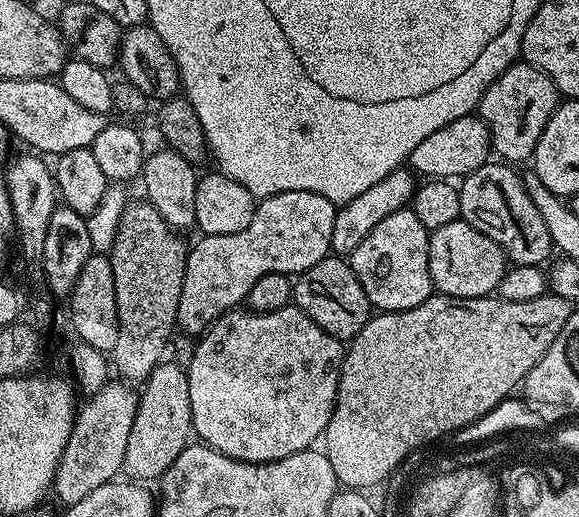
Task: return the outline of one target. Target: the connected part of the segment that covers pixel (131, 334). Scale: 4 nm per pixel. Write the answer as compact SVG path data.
M140 201L140 203L133 202L126 206L126 209L120 217L120 223L118 225L117 237L114 239L114 244L111 246L109 252L109 258L111 264L113 265L113 279L114 279L114 288L116 290L116 302L117 302L117 315L118 315L118 333L117 333L117 342L114 346L113 351L111 352L111 363L115 367L120 375L118 375L124 382L129 382L133 385L141 385L146 382L149 373L153 371L156 365L159 362L162 362L163 349L167 343L169 343L170 337L175 329L175 324L177 321L176 311L180 305L180 295L181 295L181 285L184 284L184 275L185 275L185 265L187 264L187 253L188 246L184 245L182 241L183 237L180 234L177 234L174 231L174 228L171 228L170 225L164 220L157 209L152 206L151 203L146 201Z

